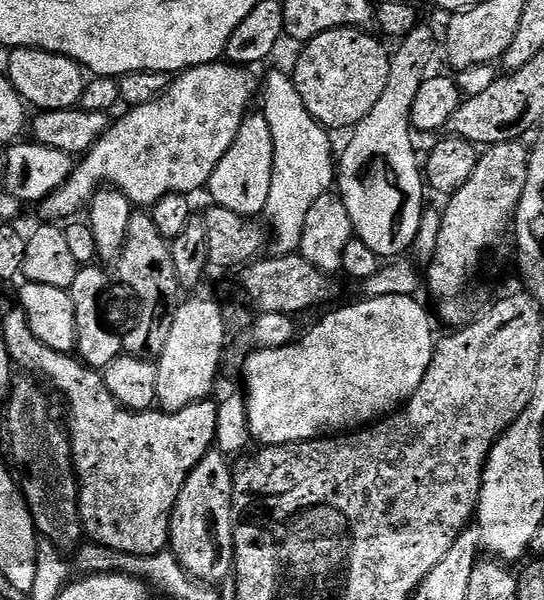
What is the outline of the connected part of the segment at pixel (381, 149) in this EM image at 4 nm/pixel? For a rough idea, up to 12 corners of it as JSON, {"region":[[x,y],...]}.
{"region":[[435,32],[390,53],[389,82],[337,160],[354,235],[380,258],[412,247],[425,176],[411,107]]}

